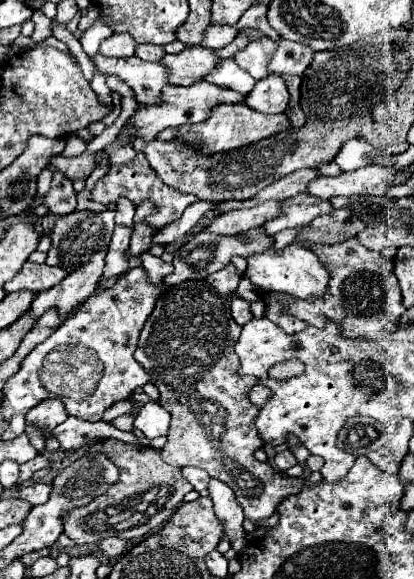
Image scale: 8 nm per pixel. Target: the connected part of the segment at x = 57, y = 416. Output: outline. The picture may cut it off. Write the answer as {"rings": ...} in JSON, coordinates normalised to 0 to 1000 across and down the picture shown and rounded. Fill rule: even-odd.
{"rings":[[[123,686],[123,689],[99,693],[94,699],[85,699],[85,706],[75,706],[65,713],[65,731],[85,731],[99,741],[114,741],[114,744],[123,744],[128,737],[138,737],[157,724],[162,724],[157,699],[138,686]]]}

